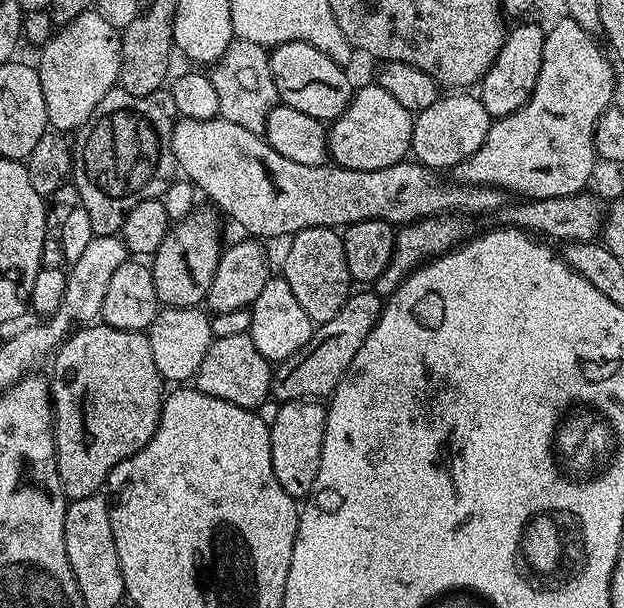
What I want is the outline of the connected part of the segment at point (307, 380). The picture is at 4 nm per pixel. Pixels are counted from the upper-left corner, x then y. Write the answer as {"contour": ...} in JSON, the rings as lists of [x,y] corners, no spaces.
{"contour":[[[357,289],[350,294],[349,298],[339,309],[339,313],[335,313],[335,317],[331,317],[331,321],[319,323],[314,326],[313,335],[307,341],[307,345],[303,345],[303,349],[299,349],[295,353],[291,353],[291,357],[287,357],[282,363],[276,364],[273,371],[273,382],[271,384],[271,395],[278,404],[290,403],[296,399],[312,399],[320,400],[320,395],[324,397],[332,396],[333,390],[337,387],[337,383],[345,374],[346,369],[351,365],[351,361],[355,357],[355,353],[359,353],[359,345],[363,345],[363,341],[367,341],[367,337],[371,333],[371,329],[379,321],[381,316],[381,308],[383,306],[382,296],[378,295],[373,289]]]}

